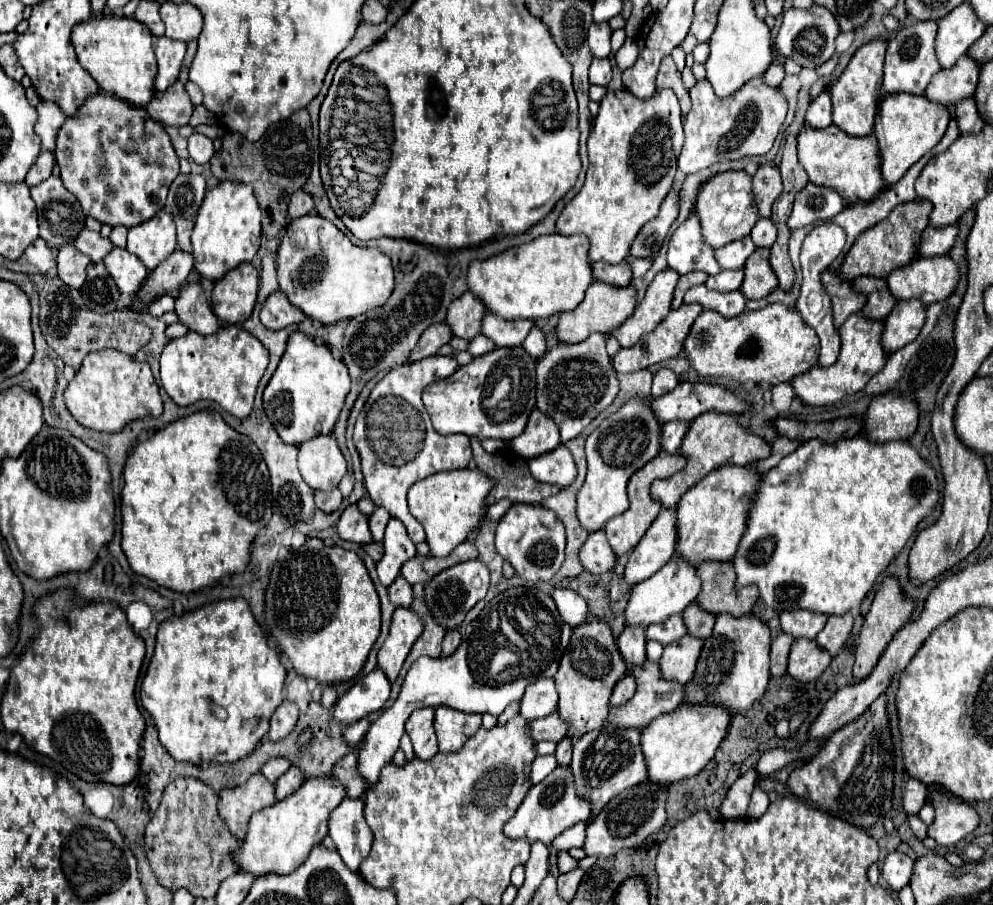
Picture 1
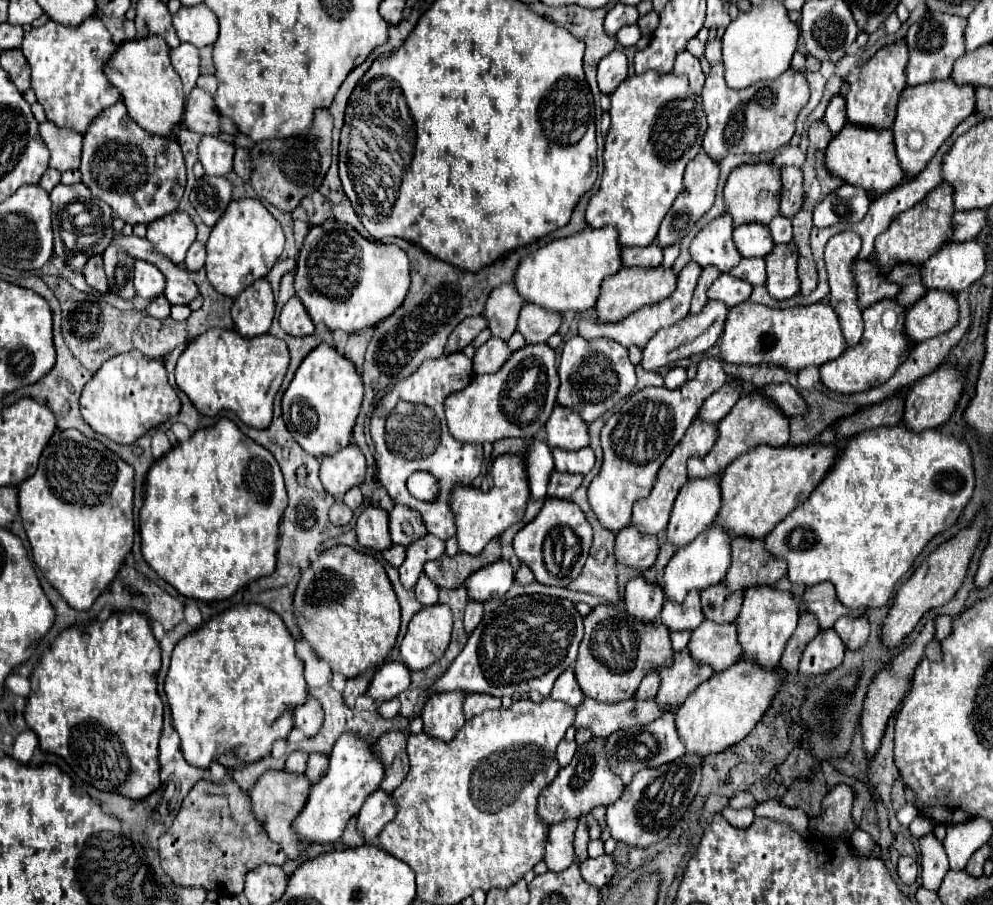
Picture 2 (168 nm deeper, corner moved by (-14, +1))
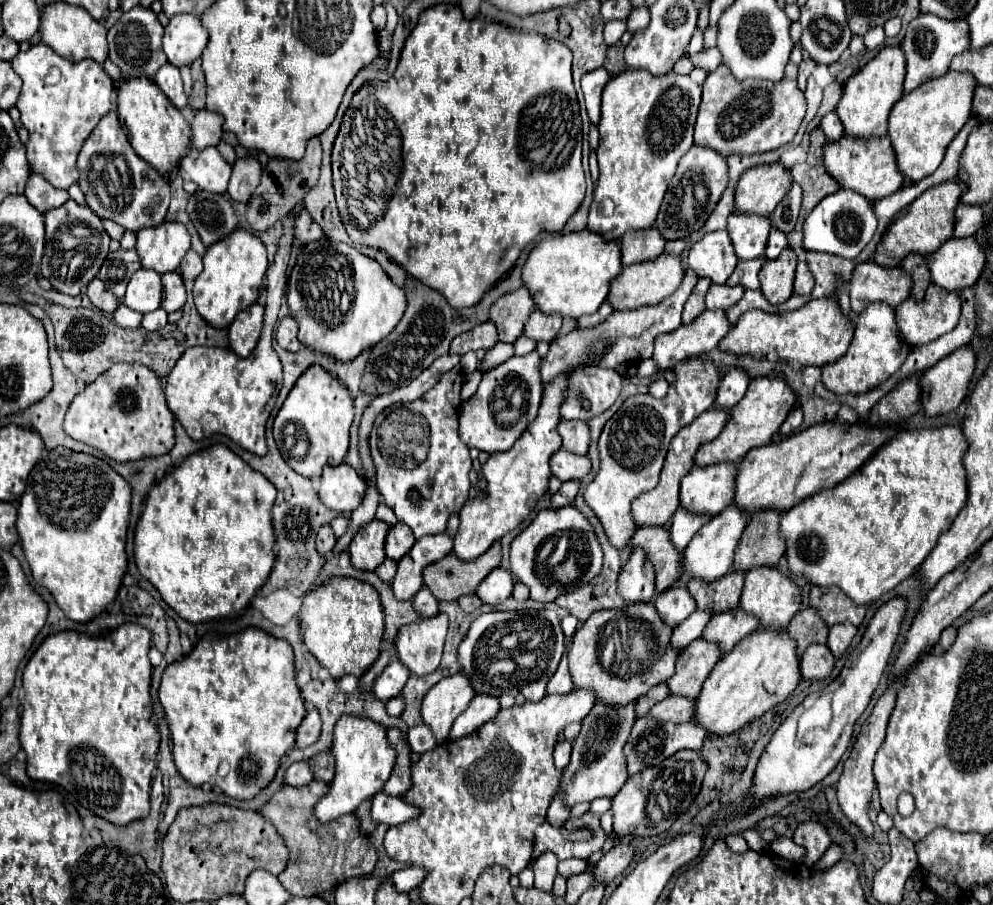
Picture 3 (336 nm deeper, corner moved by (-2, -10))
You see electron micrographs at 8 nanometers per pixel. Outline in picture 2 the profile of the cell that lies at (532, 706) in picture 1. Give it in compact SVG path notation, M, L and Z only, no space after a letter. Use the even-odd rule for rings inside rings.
M566 669L554 683L550 695L550 699L558 699L562 703L566 703L568 707L578 707L580 701L584 699L584 695L580 697L580 687L574 679L574 671L572 669Z

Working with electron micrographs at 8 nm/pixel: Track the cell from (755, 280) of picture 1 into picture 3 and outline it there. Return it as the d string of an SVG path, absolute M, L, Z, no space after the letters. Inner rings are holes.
M786 248L780 258L768 260L760 270L762 292L768 302L782 304L794 292L794 274L796 274L796 254Z

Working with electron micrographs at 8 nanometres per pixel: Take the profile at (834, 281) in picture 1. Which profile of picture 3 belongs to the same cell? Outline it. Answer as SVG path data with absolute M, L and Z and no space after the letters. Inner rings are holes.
M876 262L858 264L848 284L850 306L854 314L860 314L870 302L886 302L896 308L910 298L910 290L910 274L906 274L902 268L878 266Z

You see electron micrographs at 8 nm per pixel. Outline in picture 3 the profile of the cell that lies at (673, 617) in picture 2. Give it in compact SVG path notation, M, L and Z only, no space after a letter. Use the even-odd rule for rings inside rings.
M674 586L658 594L654 604L660 612L660 618L670 626L678 626L682 620L686 620L696 610L696 602L686 590L686 586Z

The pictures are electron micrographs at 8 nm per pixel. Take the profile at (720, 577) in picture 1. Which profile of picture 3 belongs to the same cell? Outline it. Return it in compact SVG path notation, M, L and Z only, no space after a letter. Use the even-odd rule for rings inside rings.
M762 510L748 520L736 550L734 568L748 572L752 566L776 566L782 558L786 544L778 534L780 514L776 510Z

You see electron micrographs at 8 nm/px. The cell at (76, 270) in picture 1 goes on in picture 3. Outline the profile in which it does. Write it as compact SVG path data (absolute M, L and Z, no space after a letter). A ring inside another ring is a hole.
M98 278L88 284L86 294L88 294L88 298L92 300L92 304L94 304L96 308L100 308L102 312L114 312L116 306L120 304L120 300L114 298L114 294L110 294L110 292L106 290L104 282L98 280Z

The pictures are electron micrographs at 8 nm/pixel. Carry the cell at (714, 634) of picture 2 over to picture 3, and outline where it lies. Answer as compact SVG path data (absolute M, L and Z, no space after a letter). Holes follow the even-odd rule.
M734 608L722 614L714 614L702 638L722 646L722 652L730 652L744 636L748 636L756 628L758 628L758 622L754 622L750 614L742 614L742 610Z

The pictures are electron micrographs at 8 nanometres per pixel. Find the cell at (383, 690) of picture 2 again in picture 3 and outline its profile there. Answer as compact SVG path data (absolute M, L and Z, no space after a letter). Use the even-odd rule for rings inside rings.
M398 658L392 660L374 682L376 698L380 698L384 702L396 698L402 692L402 686L406 684L408 676L410 676L410 670L406 670L406 666L402 666L402 662Z

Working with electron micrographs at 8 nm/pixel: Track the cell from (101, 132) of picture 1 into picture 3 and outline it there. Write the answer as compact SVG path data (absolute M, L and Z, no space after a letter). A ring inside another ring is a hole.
M116 110L106 114L90 138L84 142L82 152L78 156L78 172L80 172L80 188L86 194L88 208L100 216L114 220L116 224L138 232L140 228L156 226L164 222L168 204L170 204L170 184L156 172L150 178L150 166L138 154L134 154L120 122Z

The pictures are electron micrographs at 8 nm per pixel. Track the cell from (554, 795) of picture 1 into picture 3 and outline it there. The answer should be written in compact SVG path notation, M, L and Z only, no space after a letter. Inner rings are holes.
M598 702L592 712L582 720L582 730L578 738L574 740L572 760L562 770L562 784L560 792L564 792L566 804L574 806L578 802L592 802L594 798L614 798L622 784L626 782L626 756L624 756L624 744L630 738L630 730L636 722L636 710L634 702L626 706L604 706Z

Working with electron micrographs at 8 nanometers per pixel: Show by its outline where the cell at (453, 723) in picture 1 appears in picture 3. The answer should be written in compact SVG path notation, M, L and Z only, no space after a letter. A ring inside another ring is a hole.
M478 694L470 702L470 706L454 720L448 738L464 738L466 734L472 734L474 730L478 730L478 726L490 722L490 718L498 714L498 710L500 710L500 698L494 698L492 694Z

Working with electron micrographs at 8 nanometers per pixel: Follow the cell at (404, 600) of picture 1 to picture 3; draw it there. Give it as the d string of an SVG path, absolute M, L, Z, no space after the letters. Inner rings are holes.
M424 586L412 600L414 608L424 616L424 618L430 618L430 616L436 616L440 610L438 610L438 600L434 598L434 594Z

